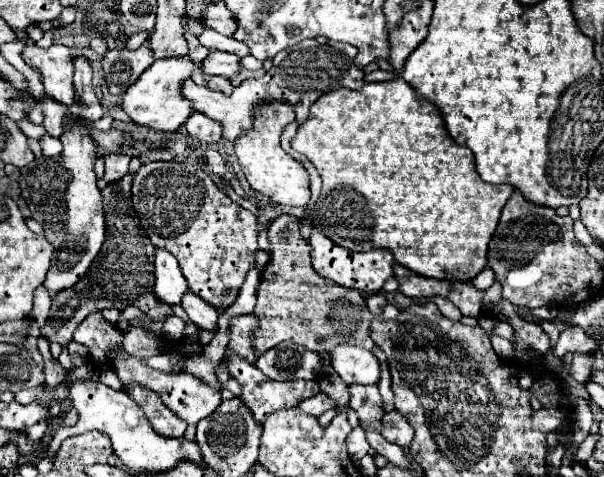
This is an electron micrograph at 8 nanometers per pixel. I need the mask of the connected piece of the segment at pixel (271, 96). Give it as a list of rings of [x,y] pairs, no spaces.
[[[313,39],[301,41],[299,45],[285,49],[273,57],[273,67],[261,77],[261,79],[245,79],[241,85],[233,89],[231,95],[225,95],[221,91],[213,91],[209,87],[199,87],[193,81],[183,83],[183,95],[191,97],[193,109],[207,113],[207,117],[219,121],[223,125],[223,137],[229,141],[235,141],[239,135],[249,131],[255,121],[253,109],[269,103],[269,101],[285,101],[293,107],[297,121],[303,123],[309,117],[309,107],[327,91],[347,87],[347,89],[361,89],[365,79],[363,71],[359,71],[355,65],[349,65],[345,69],[345,55],[341,51],[335,51],[329,45],[321,45]]]

